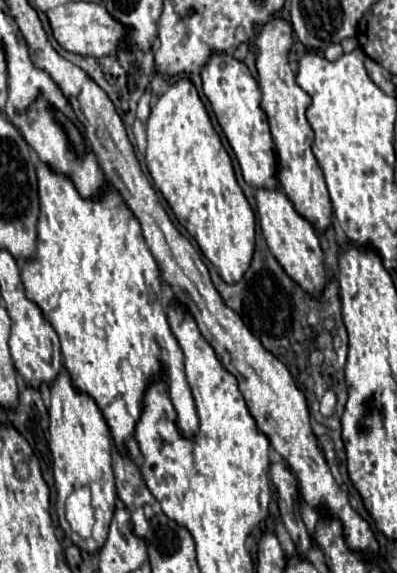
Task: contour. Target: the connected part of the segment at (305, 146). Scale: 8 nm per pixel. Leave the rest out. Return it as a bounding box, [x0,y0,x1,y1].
[256,16,332,234]

